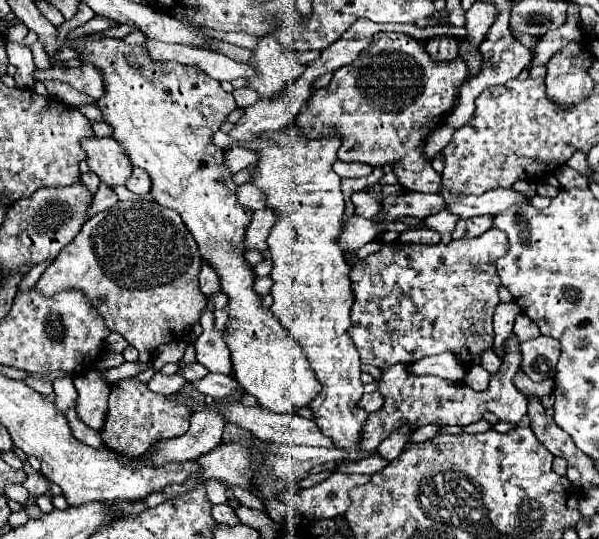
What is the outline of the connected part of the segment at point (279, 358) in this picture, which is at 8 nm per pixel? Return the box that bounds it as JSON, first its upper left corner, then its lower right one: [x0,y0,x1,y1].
[76,38,320,412]

